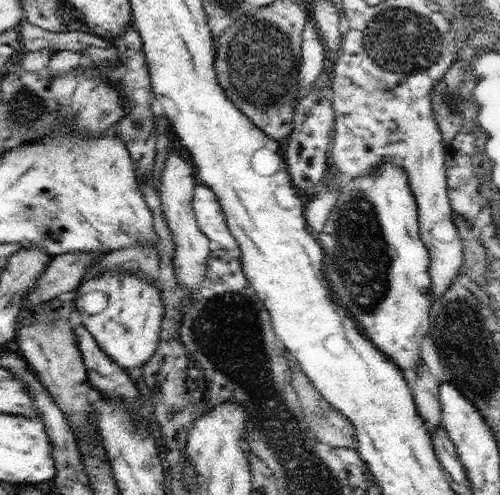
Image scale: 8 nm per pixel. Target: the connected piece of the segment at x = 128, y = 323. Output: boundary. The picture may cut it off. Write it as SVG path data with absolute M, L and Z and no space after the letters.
M125 271L105 272L81 283L75 291L75 306L83 326L93 335L99 348L135 376L155 354L161 332L165 304L159 285Z

